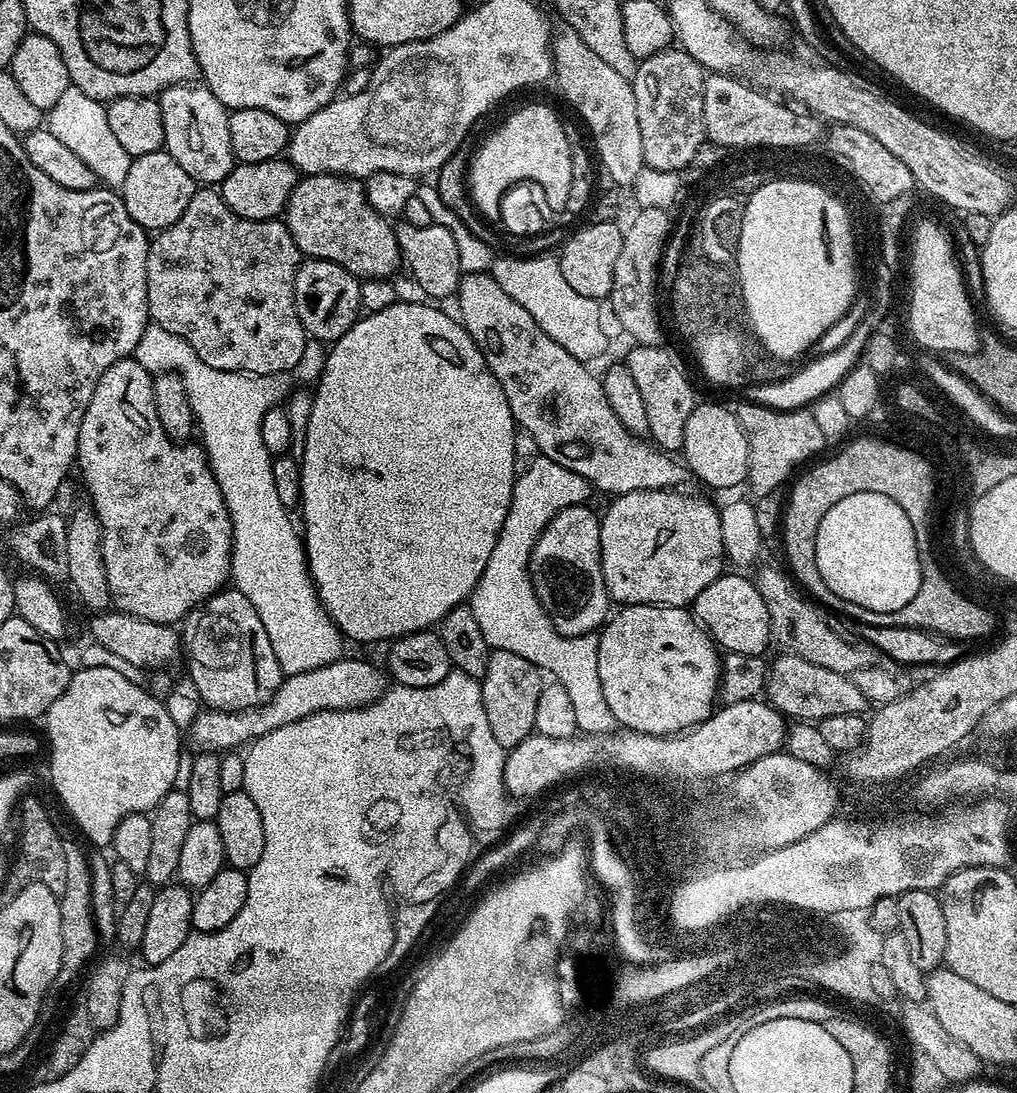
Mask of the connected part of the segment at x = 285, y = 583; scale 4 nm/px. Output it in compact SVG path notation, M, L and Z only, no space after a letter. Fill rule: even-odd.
M149 323L148 328L138 338L138 346L134 359L153 374L162 372L179 372L186 386L186 398L190 398L190 406L196 415L195 427L199 439L208 456L208 464L212 468L218 486L222 490L222 498L226 502L226 510L232 523L232 575L231 583L246 598L250 598L250 606L258 610L258 618L262 618L262 626L266 626L266 634L270 637L270 646L274 650L274 658L278 658L278 666L285 676L302 674L306 670L318 670L318 666L330 666L345 655L345 637L340 627L332 621L330 614L324 609L320 595L316 592L316 584L308 569L308 555L304 553L304 541L301 533L292 525L289 509L284 508L274 486L271 473L273 457L262 446L262 418L266 418L266 410L283 405L284 395L291 390L292 384L287 375L249 376L246 372L227 372L214 370L214 366L206 366L198 354L194 354L194 346L178 334L170 334L170 330L162 330L162 326Z

